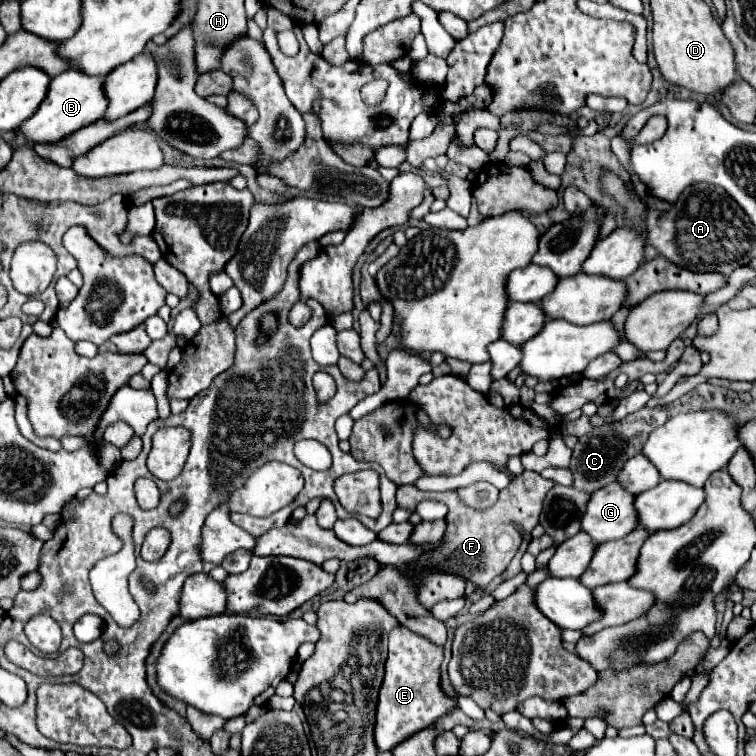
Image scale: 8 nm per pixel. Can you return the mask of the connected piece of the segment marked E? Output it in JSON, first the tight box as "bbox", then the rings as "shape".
{"bbox":[374,626,456,752],"shape":[[[406,626],[390,632],[390,652],[386,660],[386,674],[378,692],[374,742],[378,752],[386,752],[402,744],[408,736],[428,728],[438,716],[456,708],[456,700],[448,700],[440,690],[440,664],[444,658],[442,646],[428,642],[424,636]]]}

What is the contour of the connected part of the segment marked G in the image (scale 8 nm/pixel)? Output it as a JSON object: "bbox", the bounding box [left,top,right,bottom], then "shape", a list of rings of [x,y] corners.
{"bbox":[580,484,638,544],"shape":[[[608,484],[594,492],[582,514],[580,530],[586,532],[594,544],[620,540],[630,534],[638,520],[634,520],[634,496],[620,484]]]}

